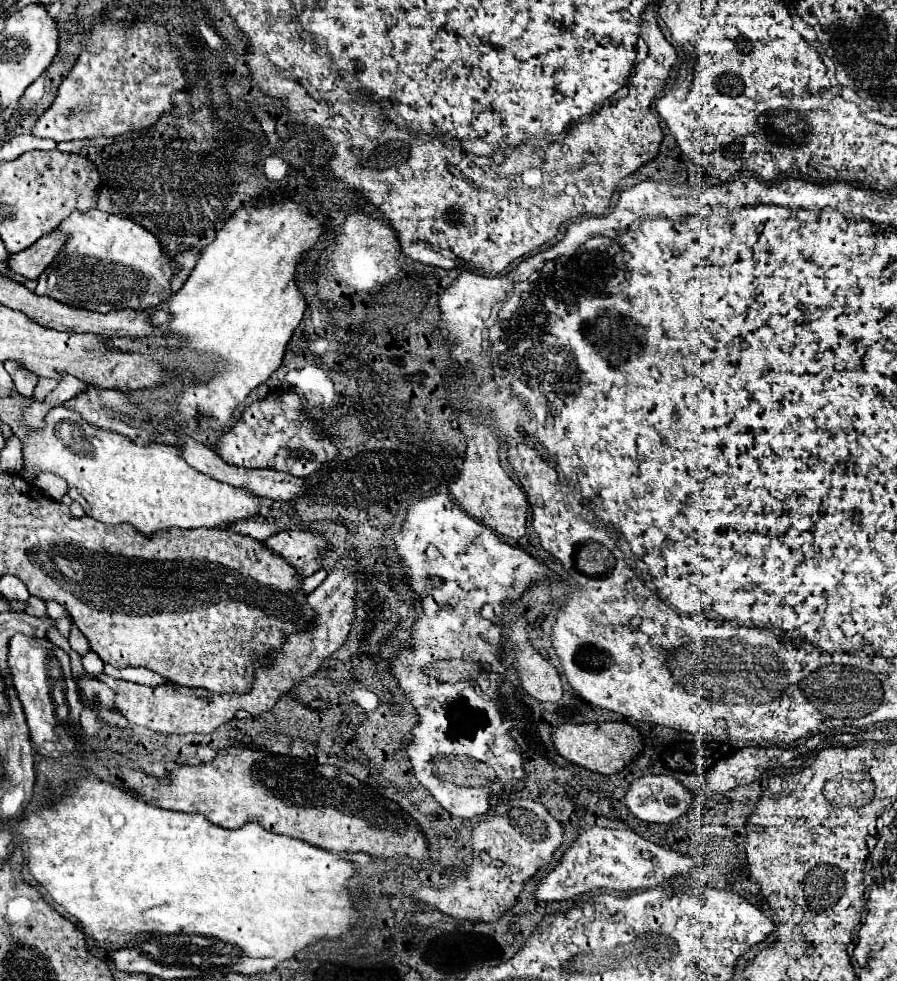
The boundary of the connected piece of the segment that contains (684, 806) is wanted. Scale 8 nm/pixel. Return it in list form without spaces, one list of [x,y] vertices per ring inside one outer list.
[[[651,774],[637,778],[629,786],[625,804],[639,820],[663,824],[677,820],[689,808],[699,808],[695,806],[695,798],[695,792],[685,788],[673,776]]]

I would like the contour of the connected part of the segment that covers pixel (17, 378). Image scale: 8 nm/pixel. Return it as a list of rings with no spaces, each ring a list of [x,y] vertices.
[[[7,360],[5,364],[5,370],[9,372],[9,376],[13,378],[13,382],[15,382],[15,386],[17,386],[17,390],[19,390],[19,394],[23,394],[23,396],[33,396],[33,390],[35,390],[35,384],[37,384],[37,376],[33,374],[33,372],[27,372],[21,364],[17,364],[17,362],[13,362],[13,360]]]

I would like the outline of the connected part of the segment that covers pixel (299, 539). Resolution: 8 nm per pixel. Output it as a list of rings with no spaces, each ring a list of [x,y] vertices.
[[[285,530],[267,538],[265,546],[287,558],[297,568],[297,572],[307,578],[321,568],[321,556],[329,542],[317,532]]]

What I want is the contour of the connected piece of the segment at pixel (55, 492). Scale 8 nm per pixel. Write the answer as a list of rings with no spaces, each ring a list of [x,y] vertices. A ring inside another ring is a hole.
[[[49,472],[39,474],[35,478],[35,486],[39,490],[43,490],[43,494],[53,498],[53,500],[61,500],[67,494],[67,490],[69,490],[69,486],[67,486],[67,482],[63,478],[59,478],[55,474],[49,474]]]

